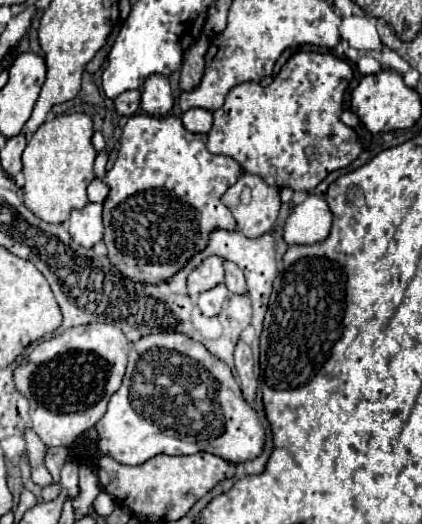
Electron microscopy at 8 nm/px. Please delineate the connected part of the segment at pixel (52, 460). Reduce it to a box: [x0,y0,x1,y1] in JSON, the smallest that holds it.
[46,447,66,483]

